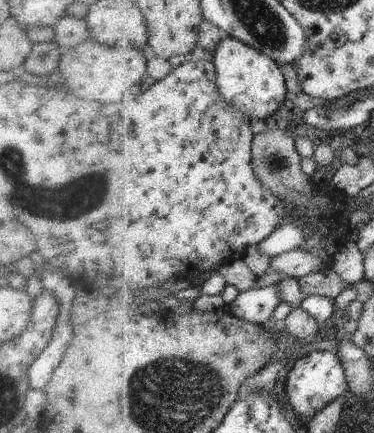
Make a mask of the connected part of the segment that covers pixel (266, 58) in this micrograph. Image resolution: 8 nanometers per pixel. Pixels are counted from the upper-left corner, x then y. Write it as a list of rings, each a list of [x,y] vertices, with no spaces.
[[[225,35],[214,60],[217,65],[222,95],[229,104],[248,113],[251,119],[256,117],[265,122],[286,105],[286,99],[288,99],[286,75],[284,75],[283,67],[267,53],[258,51],[238,38]]]

